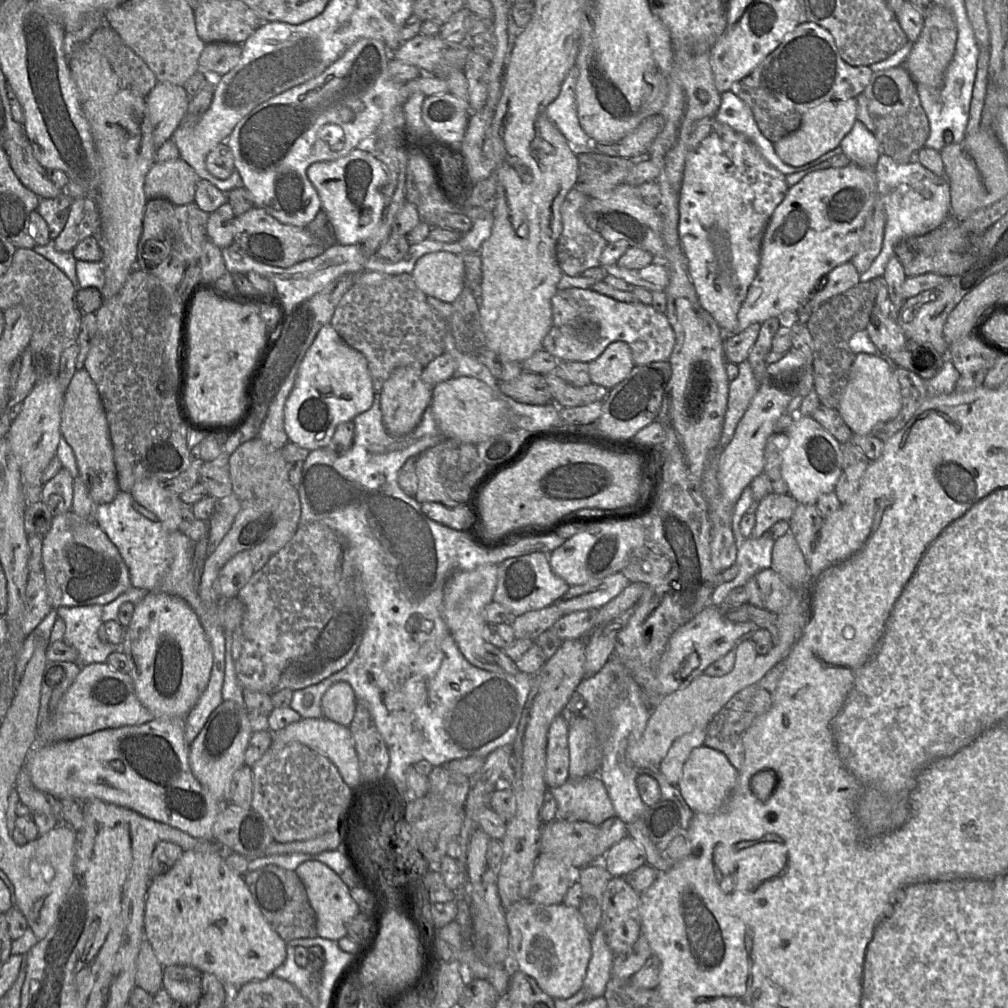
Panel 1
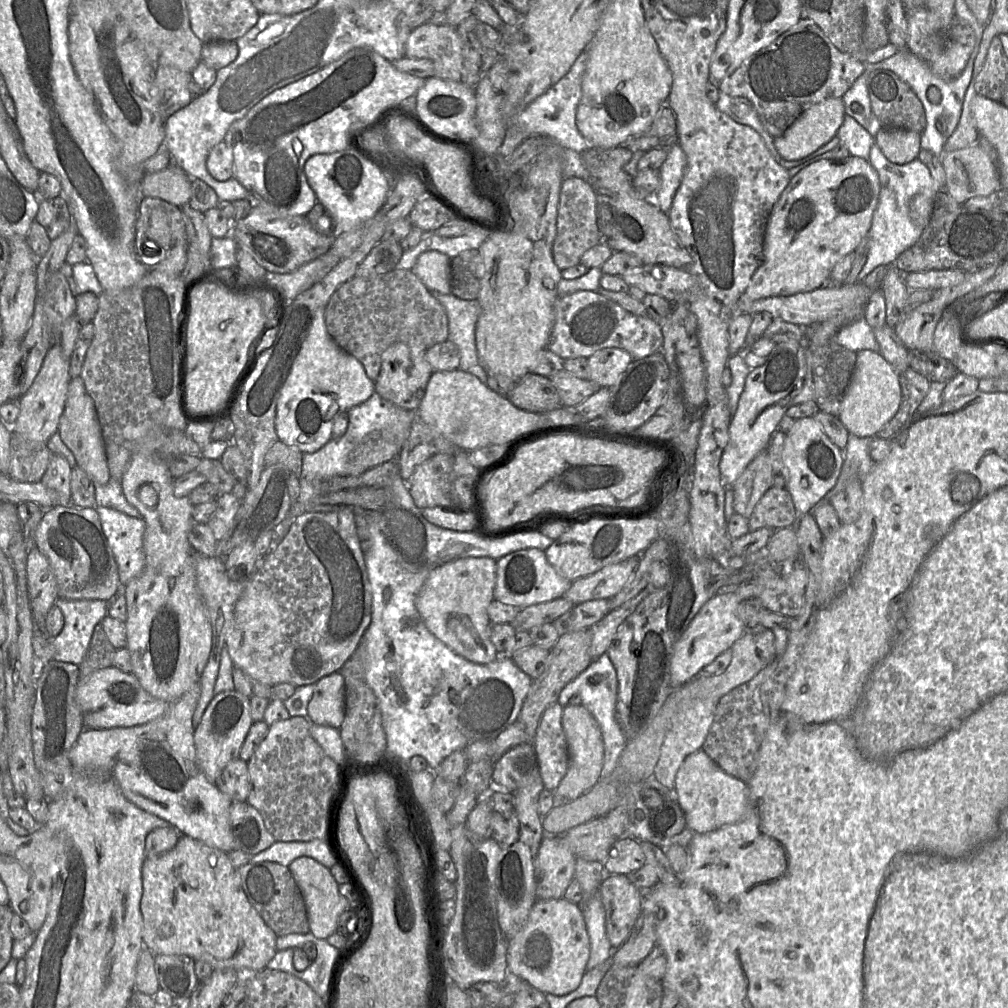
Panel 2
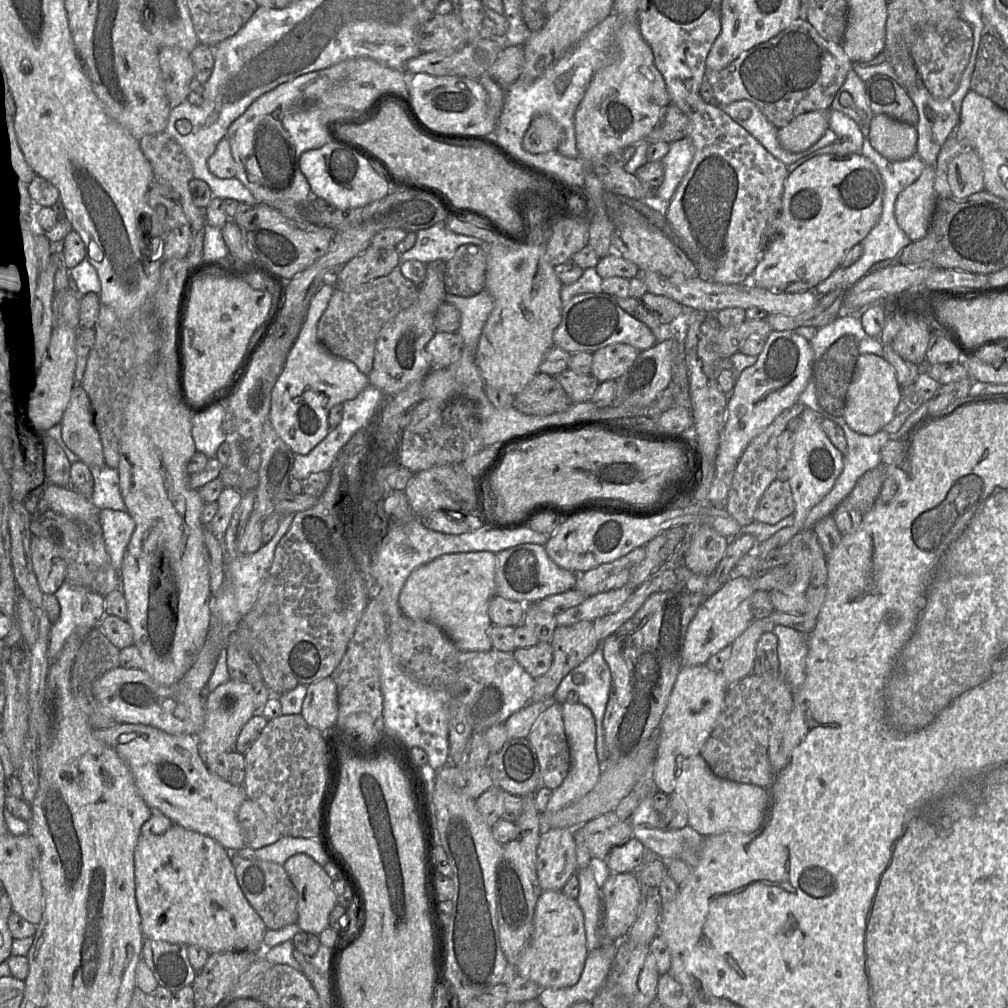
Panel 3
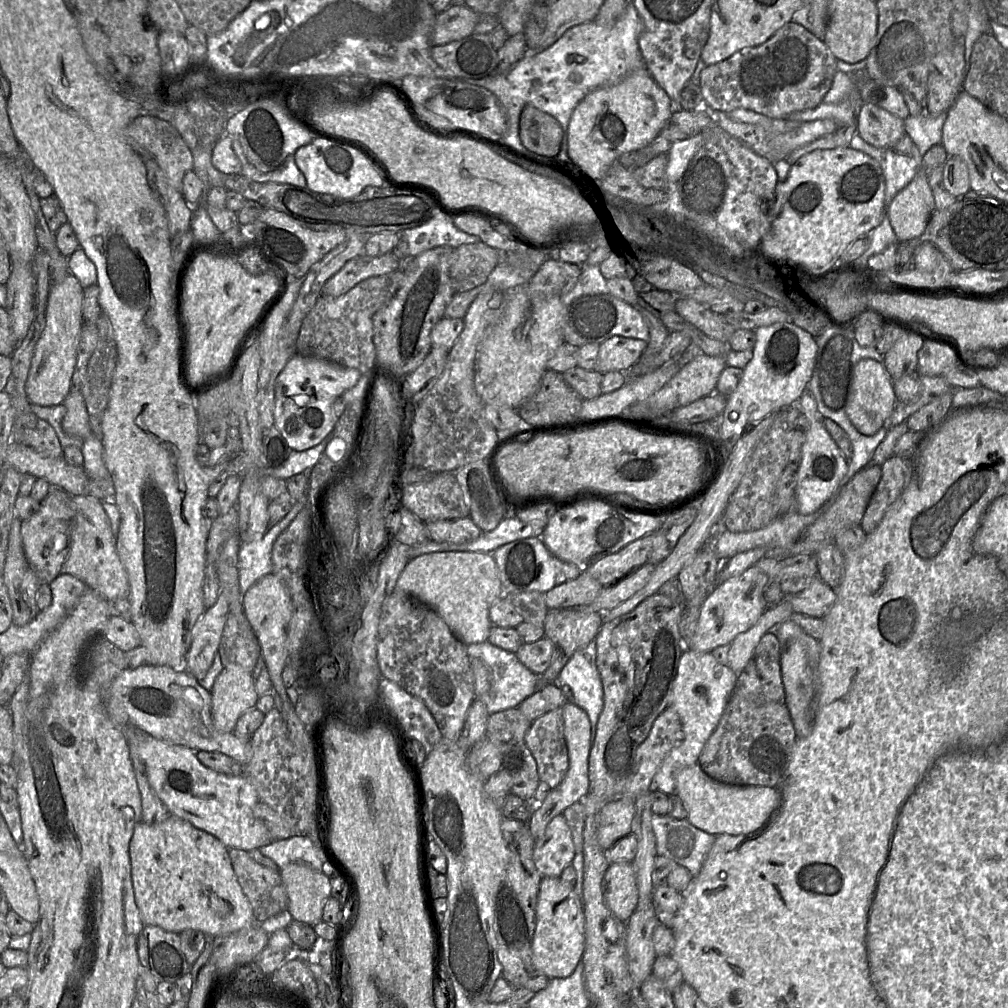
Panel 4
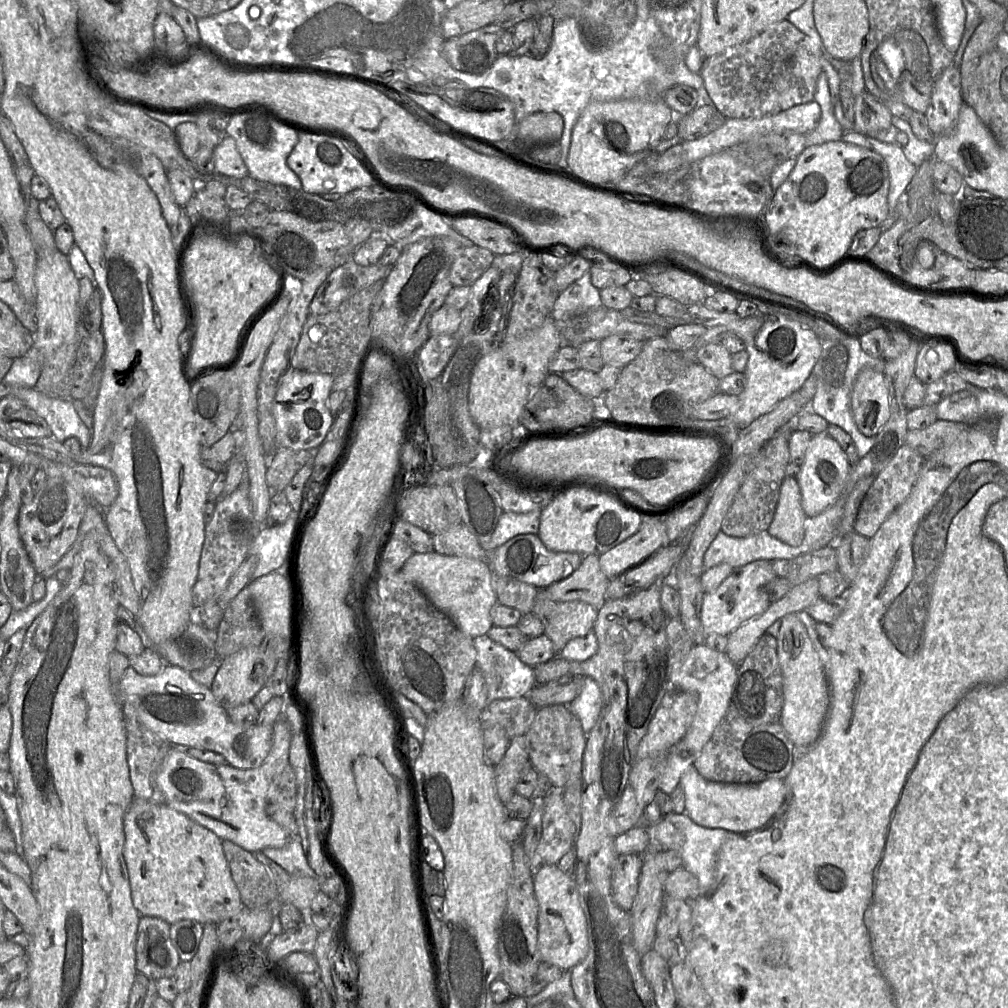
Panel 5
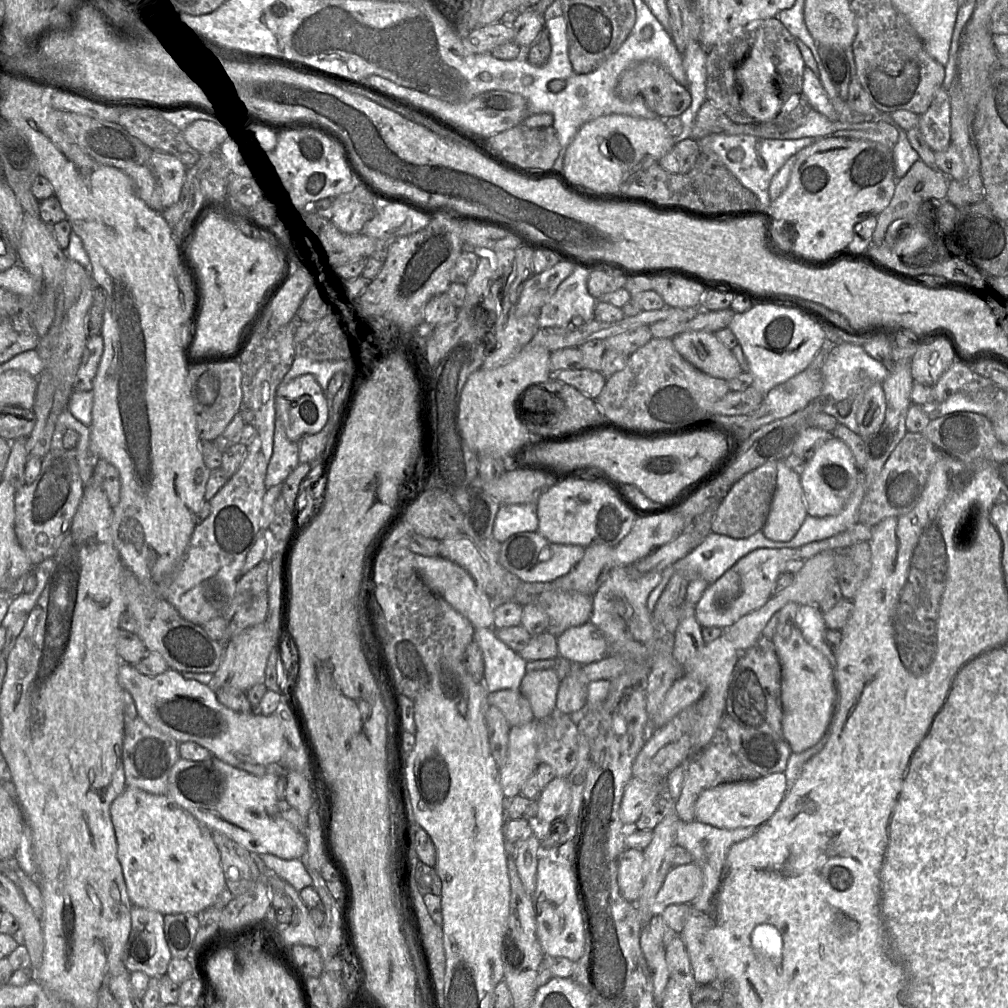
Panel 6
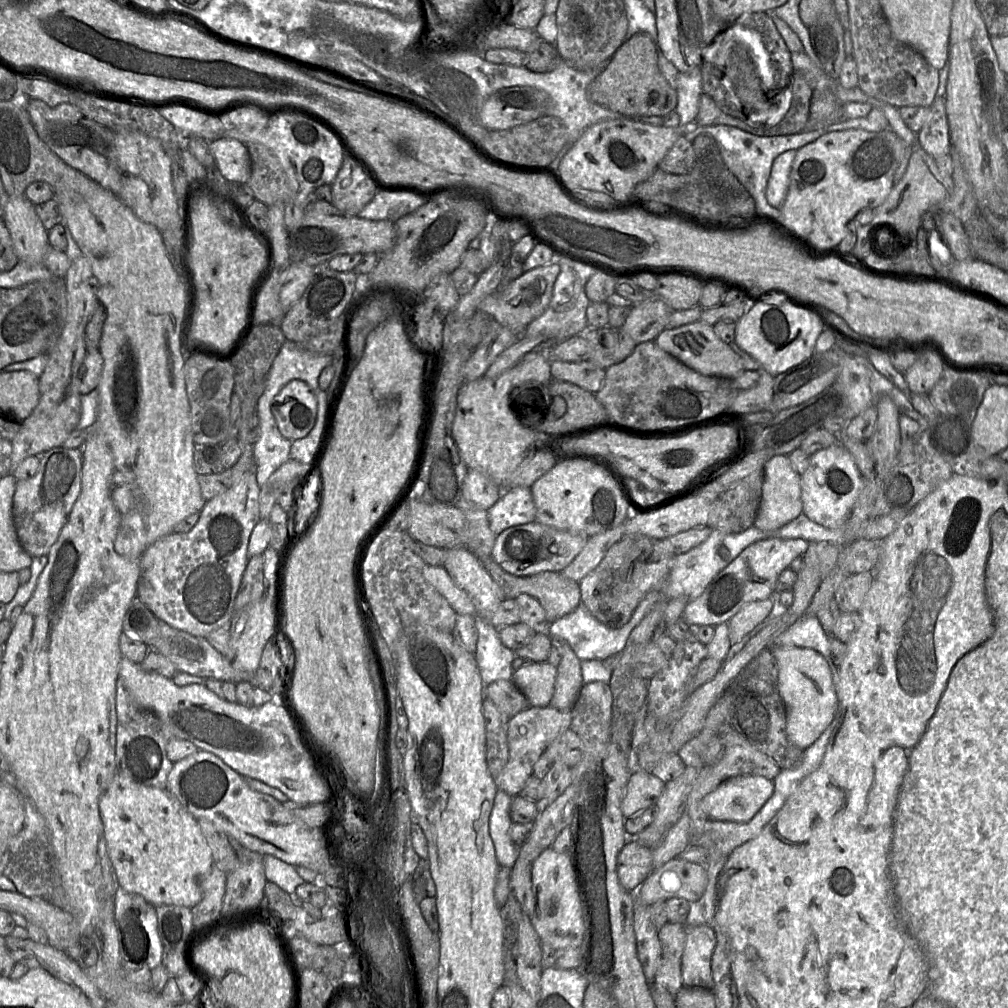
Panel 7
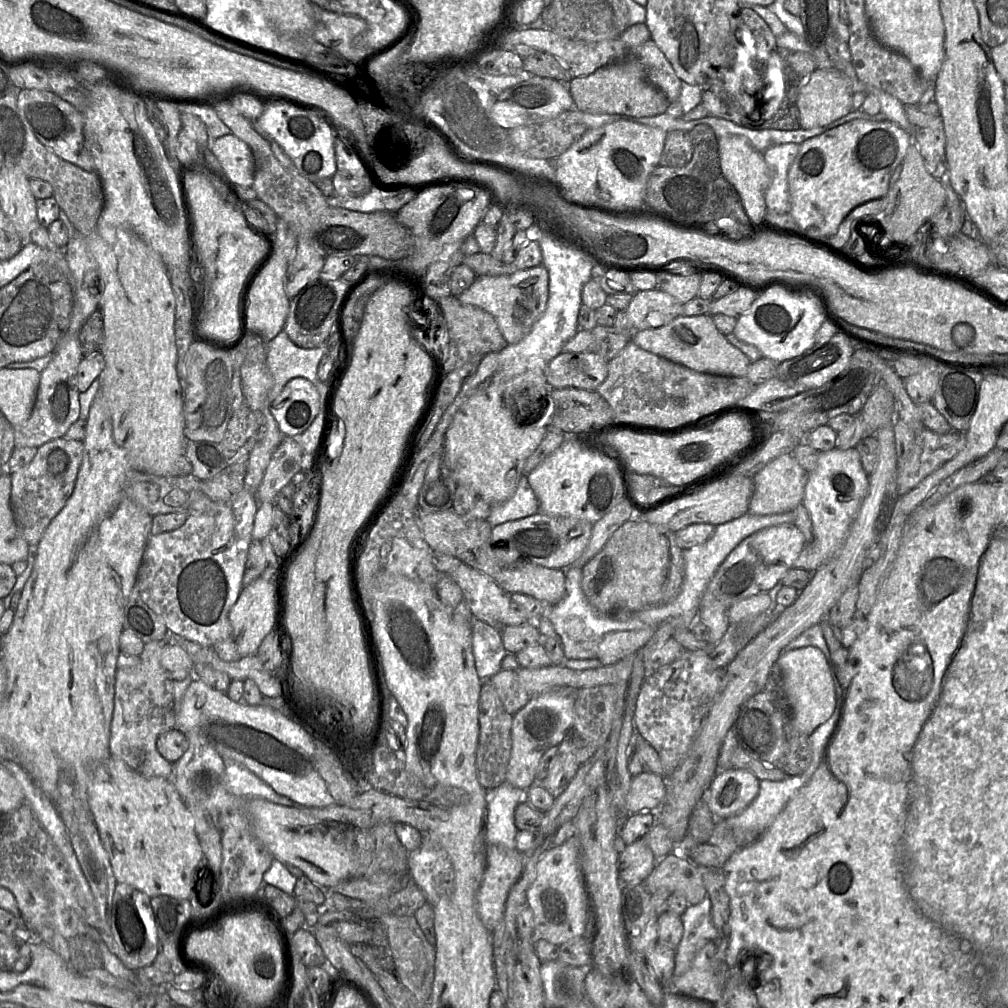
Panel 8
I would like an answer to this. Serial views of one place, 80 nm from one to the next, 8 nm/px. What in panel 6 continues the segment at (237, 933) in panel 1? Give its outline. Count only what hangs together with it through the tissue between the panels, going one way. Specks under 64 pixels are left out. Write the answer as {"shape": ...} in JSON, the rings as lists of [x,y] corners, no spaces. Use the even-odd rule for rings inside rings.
{"shape":[[[127,786],[112,802],[110,815],[117,841],[117,858],[134,906],[157,911],[163,916],[178,913],[196,915],[213,905],[226,891],[220,852],[213,840],[212,830],[178,806],[167,794],[153,794]]]}

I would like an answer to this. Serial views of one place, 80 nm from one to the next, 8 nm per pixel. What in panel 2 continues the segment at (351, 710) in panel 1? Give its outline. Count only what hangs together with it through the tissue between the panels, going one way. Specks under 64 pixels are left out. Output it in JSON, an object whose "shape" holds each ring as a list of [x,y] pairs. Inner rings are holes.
{"shape":[[[340,672],[327,675],[315,683],[307,705],[311,723],[339,729],[345,717],[345,682]]]}

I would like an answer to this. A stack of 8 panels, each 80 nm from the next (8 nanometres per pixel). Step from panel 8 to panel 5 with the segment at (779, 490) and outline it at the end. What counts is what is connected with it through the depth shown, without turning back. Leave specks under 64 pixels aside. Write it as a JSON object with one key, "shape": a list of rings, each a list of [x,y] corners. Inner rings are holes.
{"shape":[[[785,476],[781,484],[775,514],[767,531],[778,540],[797,546],[804,536],[805,518],[797,478]]]}

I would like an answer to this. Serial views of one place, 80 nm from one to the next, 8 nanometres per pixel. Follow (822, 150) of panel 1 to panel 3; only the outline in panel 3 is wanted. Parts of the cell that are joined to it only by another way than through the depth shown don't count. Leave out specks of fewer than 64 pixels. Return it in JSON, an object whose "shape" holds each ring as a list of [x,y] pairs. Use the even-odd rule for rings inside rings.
{"shape":[[[830,109],[802,114],[779,129],[778,140],[782,148],[792,153],[811,148],[829,128]]]}

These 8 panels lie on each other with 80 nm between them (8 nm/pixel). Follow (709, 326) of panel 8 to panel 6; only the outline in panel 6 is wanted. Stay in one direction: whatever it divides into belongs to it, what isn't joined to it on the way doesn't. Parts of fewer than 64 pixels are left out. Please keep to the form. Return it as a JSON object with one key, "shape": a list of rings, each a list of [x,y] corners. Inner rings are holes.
{"shape":[[[684,331],[671,340],[675,350],[686,361],[714,378],[729,381],[742,372],[732,351],[714,333]]]}

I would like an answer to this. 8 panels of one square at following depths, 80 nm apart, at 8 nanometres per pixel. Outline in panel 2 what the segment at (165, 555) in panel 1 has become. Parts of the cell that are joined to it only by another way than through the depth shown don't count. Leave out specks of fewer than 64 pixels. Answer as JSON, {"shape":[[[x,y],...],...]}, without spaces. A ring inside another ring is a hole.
{"shape":[[[98,506],[96,511],[117,563],[121,585],[125,585],[138,576],[145,566],[145,523],[142,518],[109,507]]]}

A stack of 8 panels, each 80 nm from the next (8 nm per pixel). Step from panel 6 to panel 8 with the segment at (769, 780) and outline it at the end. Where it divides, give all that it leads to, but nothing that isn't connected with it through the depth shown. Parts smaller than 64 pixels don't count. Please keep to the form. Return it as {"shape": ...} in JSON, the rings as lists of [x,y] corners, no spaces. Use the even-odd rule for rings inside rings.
{"shape":[[[730,768],[716,774],[706,803],[717,819],[726,819],[745,810],[759,793],[760,780],[751,772]]]}

